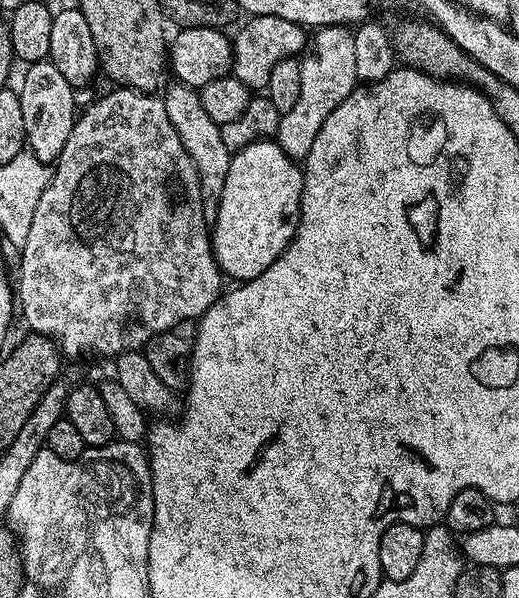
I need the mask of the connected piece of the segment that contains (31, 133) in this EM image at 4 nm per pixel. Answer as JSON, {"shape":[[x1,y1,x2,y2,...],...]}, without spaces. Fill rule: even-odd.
{"shape":[[49,60,30,64,26,69,21,87,18,88,20,105,23,112,23,129,28,150,39,161,53,165,71,137,71,129,77,116,75,89,63,73]]}

